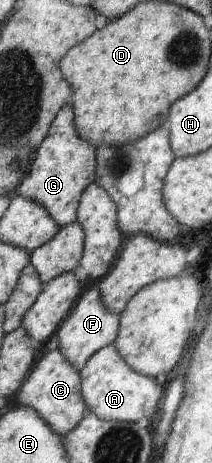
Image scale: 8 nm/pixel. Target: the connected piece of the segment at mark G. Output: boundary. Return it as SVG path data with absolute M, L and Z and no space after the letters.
M69 101L55 118L50 127L50 135L38 147L35 161L31 164L31 173L27 174L27 179L16 189L16 194L45 206L61 229L78 221L78 207L83 192L96 183L97 169L97 148L79 135L74 107Z

